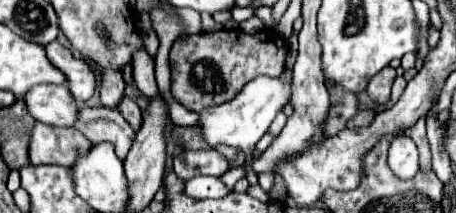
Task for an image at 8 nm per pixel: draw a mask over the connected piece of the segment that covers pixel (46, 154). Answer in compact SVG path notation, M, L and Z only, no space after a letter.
M36 123L30 139L30 163L74 167L76 159L90 151L90 147L92 143L78 129Z

